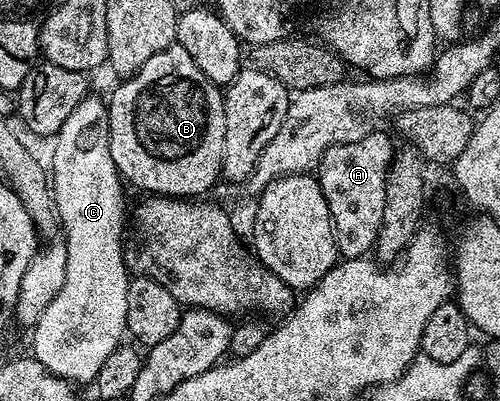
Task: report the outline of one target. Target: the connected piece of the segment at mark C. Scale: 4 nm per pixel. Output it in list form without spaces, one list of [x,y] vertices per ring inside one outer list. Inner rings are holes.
[[[86,96],[79,108],[71,112],[69,122],[63,124],[52,143],[54,146],[51,189],[53,205],[57,208],[59,226],[63,234],[65,230],[63,241],[67,248],[66,281],[63,288],[59,288],[59,296],[51,300],[51,304],[47,304],[43,316],[39,316],[37,325],[31,330],[32,357],[42,362],[55,376],[66,378],[71,384],[92,383],[99,368],[103,368],[104,362],[107,361],[107,356],[111,356],[111,352],[115,352],[118,346],[122,345],[127,334],[127,292],[131,274],[125,265],[125,251],[119,248],[119,243],[127,234],[126,187],[123,185],[121,174],[111,162],[109,108],[106,99],[93,97]]]

